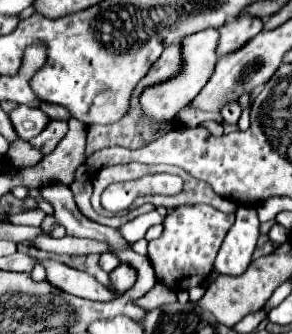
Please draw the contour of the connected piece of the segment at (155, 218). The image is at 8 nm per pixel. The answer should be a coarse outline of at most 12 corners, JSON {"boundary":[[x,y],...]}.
{"boundary":[[153,210],[121,226],[129,244],[141,240],[151,226],[163,224]]}

